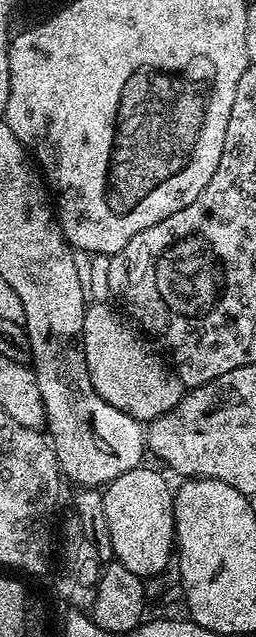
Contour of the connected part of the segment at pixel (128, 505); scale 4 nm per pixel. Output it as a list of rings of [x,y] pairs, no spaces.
[[[141,465],[119,475],[102,492],[115,562],[141,577],[167,572],[176,538],[174,495],[170,487],[168,491],[167,481],[148,465]]]

